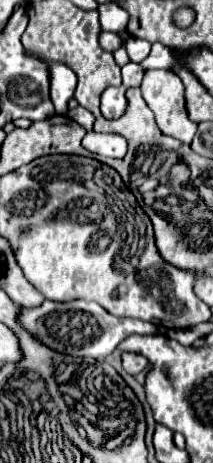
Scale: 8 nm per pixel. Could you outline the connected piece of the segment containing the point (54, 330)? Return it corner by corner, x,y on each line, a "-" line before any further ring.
44,300
36,308
24,308
20,306
20,326
26,332
32,332
36,340
42,344
48,344
50,350
64,352
70,356
80,356
80,358
94,358
102,360
110,356
116,346
130,334
156,334
158,328
152,322
144,320
132,320
132,318
116,318
108,314
100,304
96,302
86,302
86,300
72,300
72,302
52,302

